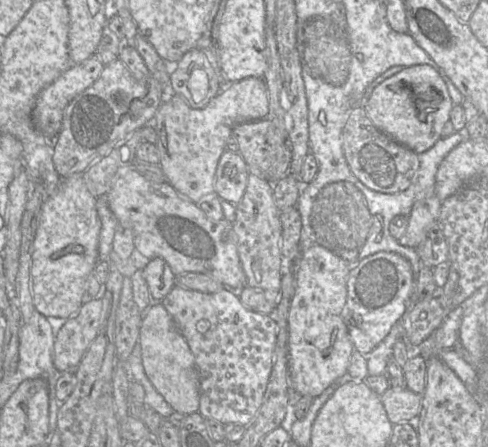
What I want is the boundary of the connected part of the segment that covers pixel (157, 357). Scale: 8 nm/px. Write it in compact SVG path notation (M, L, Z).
M153 301L142 314L139 341L146 376L175 412L183 415L198 412L200 377L188 343L161 301Z

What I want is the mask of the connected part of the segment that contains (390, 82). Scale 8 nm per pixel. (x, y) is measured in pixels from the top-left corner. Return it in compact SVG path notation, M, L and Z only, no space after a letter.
M430 65L405 67L375 87L362 104L372 123L398 143L420 154L440 138L454 106L447 86Z

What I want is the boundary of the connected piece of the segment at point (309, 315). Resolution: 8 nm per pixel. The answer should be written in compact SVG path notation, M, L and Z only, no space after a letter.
M313 244L308 248L297 265L293 265L295 274L295 293L288 313L288 368L289 382L302 396L319 396L337 379L348 375L353 344L344 322L344 308L347 299L347 281L351 267L328 249Z

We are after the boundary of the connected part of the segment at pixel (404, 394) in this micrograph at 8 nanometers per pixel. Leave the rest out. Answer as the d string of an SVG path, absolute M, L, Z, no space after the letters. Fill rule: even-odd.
M389 387L380 396L389 421L395 425L402 422L414 422L422 408L422 395L407 387Z

